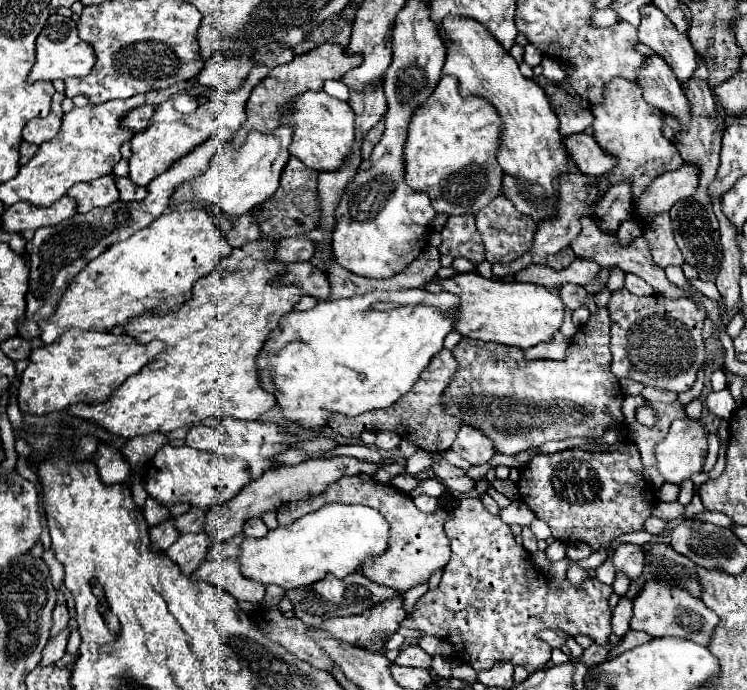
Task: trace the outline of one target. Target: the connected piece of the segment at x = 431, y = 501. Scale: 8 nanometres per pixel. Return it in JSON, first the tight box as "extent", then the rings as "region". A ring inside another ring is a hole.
{"extent":[414,495,438,513],"region":[[[418,495],[418,497],[414,497],[414,503],[416,503],[416,507],[418,507],[420,511],[424,511],[424,513],[434,513],[436,507],[438,507],[438,501],[436,501],[434,497],[428,497],[428,495]]]}

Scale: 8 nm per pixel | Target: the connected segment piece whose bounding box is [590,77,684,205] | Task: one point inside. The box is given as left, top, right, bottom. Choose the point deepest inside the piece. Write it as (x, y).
(625, 126)

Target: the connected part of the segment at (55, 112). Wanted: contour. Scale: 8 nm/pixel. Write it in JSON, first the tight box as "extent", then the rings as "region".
{"extent":[22,93,64,145],"region":[[[54,93],[52,97],[52,111],[48,117],[38,117],[38,119],[32,119],[24,131],[22,131],[22,139],[28,141],[28,143],[34,143],[34,145],[42,145],[50,139],[56,137],[58,129],[60,129],[60,123],[62,123],[62,105],[64,101],[64,95],[62,93]]]}

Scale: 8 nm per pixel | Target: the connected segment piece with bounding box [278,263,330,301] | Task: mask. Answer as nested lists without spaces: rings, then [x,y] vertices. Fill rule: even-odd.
[[[292,263],[284,267],[284,275],[280,275],[278,283],[298,283],[304,295],[310,295],[318,301],[330,295],[330,283],[324,273],[320,273],[310,263]]]

